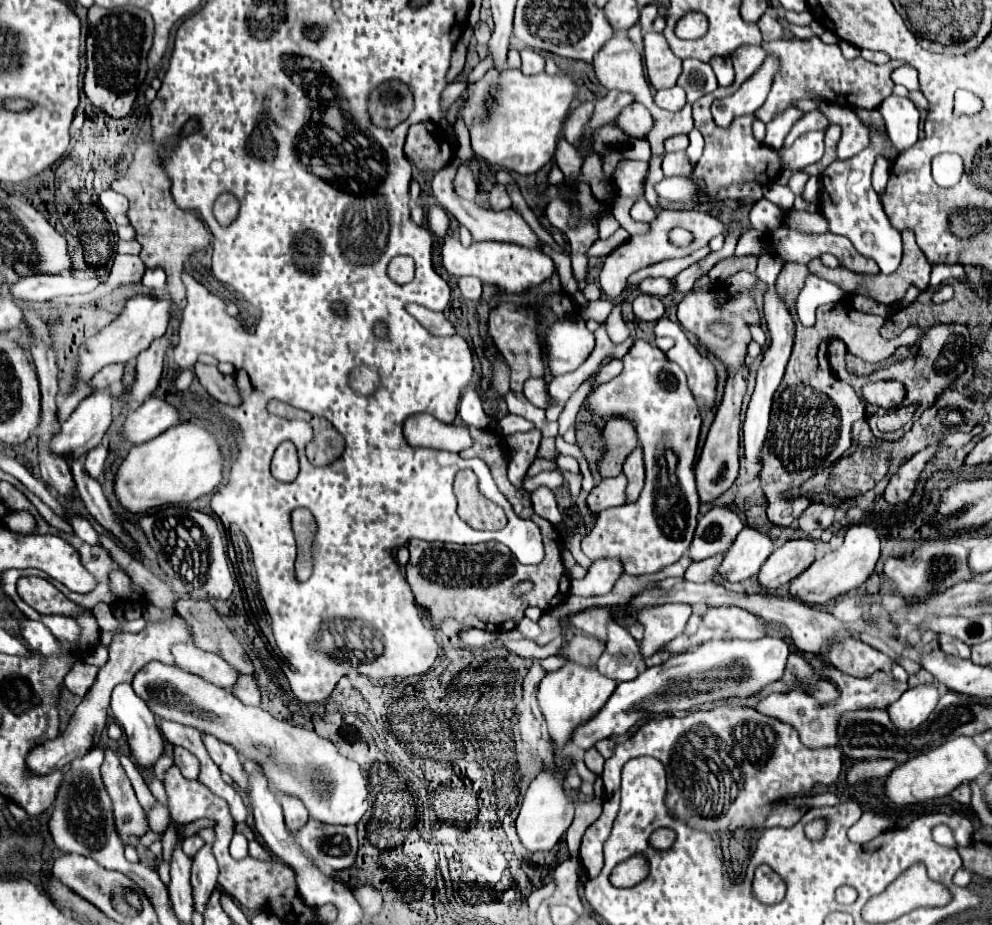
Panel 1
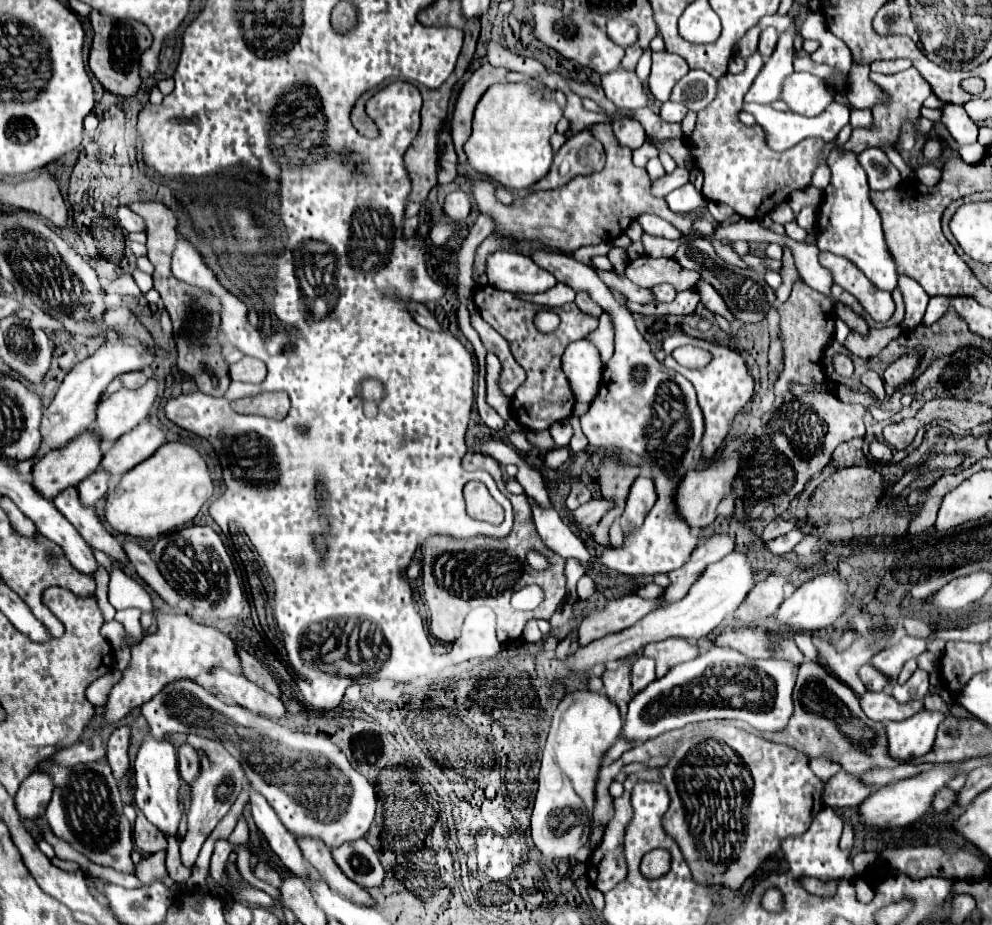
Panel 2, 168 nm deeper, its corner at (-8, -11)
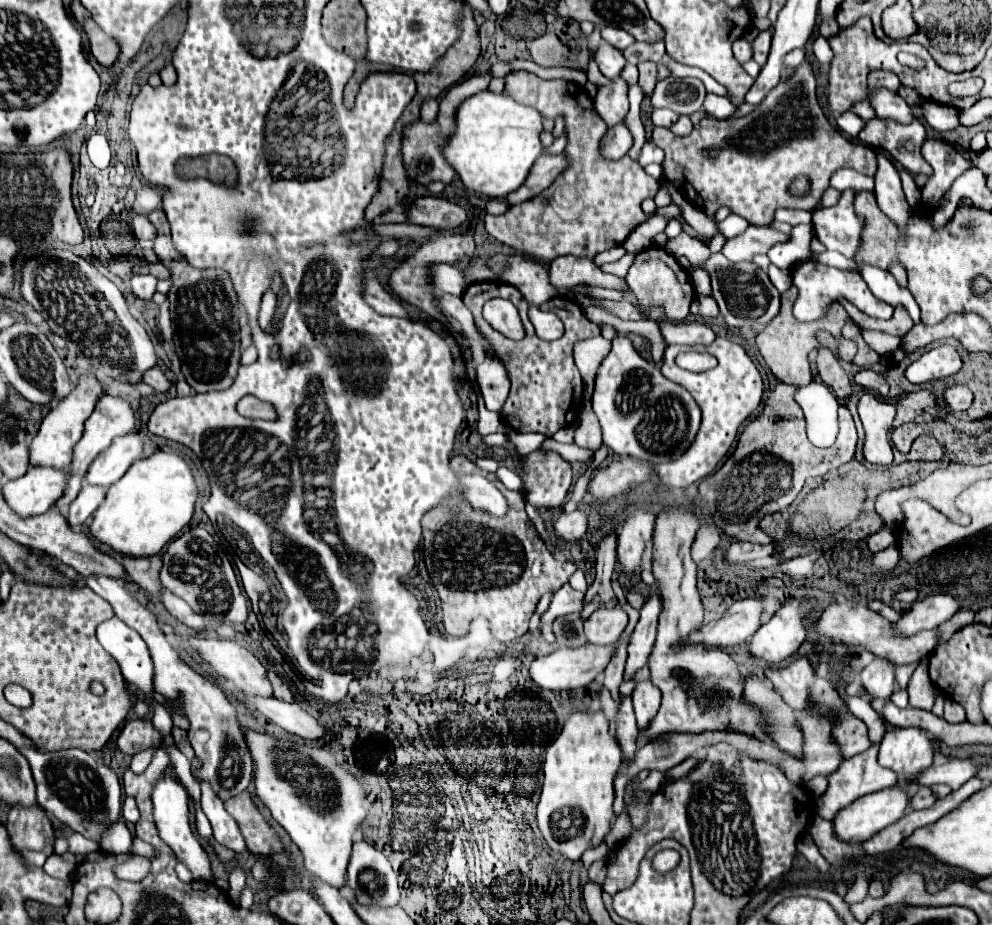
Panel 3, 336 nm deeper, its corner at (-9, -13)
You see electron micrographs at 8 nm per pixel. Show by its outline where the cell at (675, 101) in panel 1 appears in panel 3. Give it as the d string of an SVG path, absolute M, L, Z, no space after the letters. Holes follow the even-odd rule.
M667 108L653 110L653 116L651 116L651 120L653 120L655 126L665 126L665 128L669 128L671 124L675 124L677 118L679 118L679 114L677 114L677 112L671 112L671 110L667 110Z

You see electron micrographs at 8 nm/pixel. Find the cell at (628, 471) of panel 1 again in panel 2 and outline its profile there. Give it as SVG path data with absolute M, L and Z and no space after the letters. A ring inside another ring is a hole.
M638 476L630 488L626 510L620 516L620 526L626 530L626 526L642 526L646 514L656 504L656 490L654 482L648 476Z

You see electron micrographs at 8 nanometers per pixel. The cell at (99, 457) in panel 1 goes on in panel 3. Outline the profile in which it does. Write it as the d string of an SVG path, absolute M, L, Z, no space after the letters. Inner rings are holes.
M85 482L79 496L69 506L67 522L71 522L73 528L79 528L81 524L85 524L93 516L93 512L99 508L103 498L105 498L105 488L103 486L93 486L93 484Z

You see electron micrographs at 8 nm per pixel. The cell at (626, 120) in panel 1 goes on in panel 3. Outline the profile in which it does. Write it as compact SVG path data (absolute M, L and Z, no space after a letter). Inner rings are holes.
M623 122L617 126L611 126L603 136L603 154L609 160L623 158L631 150L631 146L633 146L633 134Z

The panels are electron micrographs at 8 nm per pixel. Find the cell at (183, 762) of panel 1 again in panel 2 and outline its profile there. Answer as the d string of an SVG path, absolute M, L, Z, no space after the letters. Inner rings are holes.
M182 744L182 746L178 748L178 770L180 770L182 780L188 782L188 784L198 778L200 760L198 760L196 750L194 750L190 744Z

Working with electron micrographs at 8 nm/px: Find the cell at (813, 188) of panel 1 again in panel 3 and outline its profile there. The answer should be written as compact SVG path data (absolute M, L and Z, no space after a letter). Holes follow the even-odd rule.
M799 224L793 227L791 240L785 244L775 244L767 256L779 268L793 268L799 262L809 260L809 240L813 238L813 224Z

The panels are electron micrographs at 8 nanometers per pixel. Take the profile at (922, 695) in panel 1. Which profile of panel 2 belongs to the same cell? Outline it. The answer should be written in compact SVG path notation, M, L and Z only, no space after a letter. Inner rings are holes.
M924 708L908 720L886 722L884 726L888 734L888 750L892 758L910 760L928 754L936 738L936 728L942 720L944 714L930 712Z

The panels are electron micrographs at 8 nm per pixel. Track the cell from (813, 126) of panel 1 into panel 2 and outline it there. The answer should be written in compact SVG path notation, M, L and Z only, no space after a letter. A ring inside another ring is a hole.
M756 52L746 60L746 70L740 74L724 74L718 78L718 94L706 110L698 112L694 134L686 140L692 162L704 174L702 194L706 200L724 202L744 218L764 218L772 206L782 204L796 190L808 188L812 174L818 168L818 156L824 142L820 138L804 138L796 146L776 152L766 144L762 126L744 126L736 114L742 108L742 98L762 66Z

